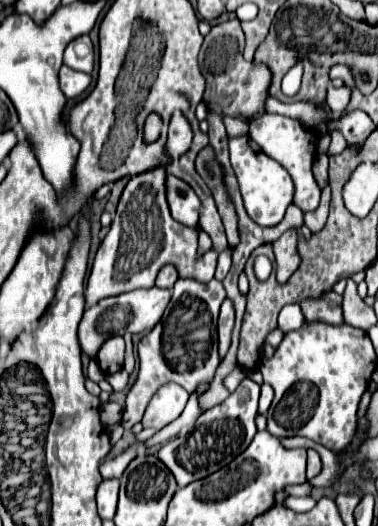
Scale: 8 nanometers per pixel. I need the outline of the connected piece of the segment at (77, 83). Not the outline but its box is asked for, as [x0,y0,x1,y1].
[58,66,90,98]

